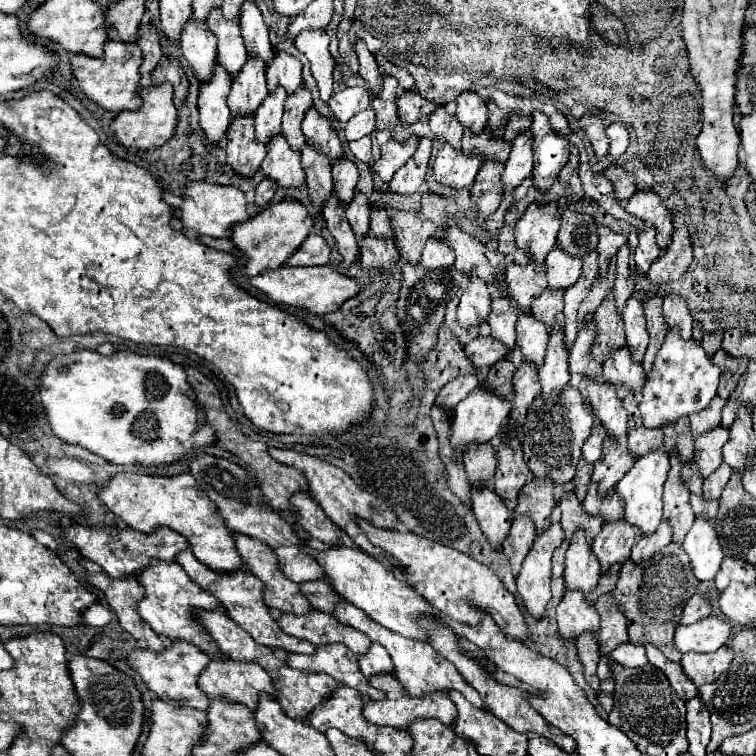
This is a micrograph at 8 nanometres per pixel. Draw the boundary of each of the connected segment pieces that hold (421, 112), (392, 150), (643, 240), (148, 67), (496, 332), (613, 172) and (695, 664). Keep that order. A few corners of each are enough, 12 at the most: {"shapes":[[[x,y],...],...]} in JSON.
{"shapes":[[[400,92],[398,116],[410,128],[438,108],[418,92]],[[418,138],[404,144],[388,140],[382,156],[372,164],[380,182],[388,184],[394,172],[412,156]],[[646,228],[634,250],[636,274],[644,276],[660,256],[656,230]],[[140,26],[136,44],[144,54],[140,74],[152,74],[162,60],[154,26]],[[506,298],[492,300],[488,318],[490,338],[508,348],[506,360],[516,344],[518,314]],[[608,166],[604,176],[614,184],[620,202],[636,192],[634,178],[622,168]],[[726,646],[712,654],[682,656],[686,678],[696,686],[714,682],[734,654]]]}

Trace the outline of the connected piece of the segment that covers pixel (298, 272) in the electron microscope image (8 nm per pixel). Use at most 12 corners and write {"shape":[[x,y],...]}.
{"shape":[[330,266],[262,270],[250,284],[274,304],[318,316],[360,290]]}

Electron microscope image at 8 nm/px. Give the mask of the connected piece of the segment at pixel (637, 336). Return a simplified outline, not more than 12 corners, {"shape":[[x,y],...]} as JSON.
{"shape":[[634,296],[622,318],[626,348],[642,362],[648,346],[644,308]]}

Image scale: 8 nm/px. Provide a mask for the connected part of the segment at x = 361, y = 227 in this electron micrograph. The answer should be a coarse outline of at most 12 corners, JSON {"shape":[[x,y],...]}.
{"shape":[[356,192],[346,210],[352,232],[370,234],[370,208],[366,196]]}

